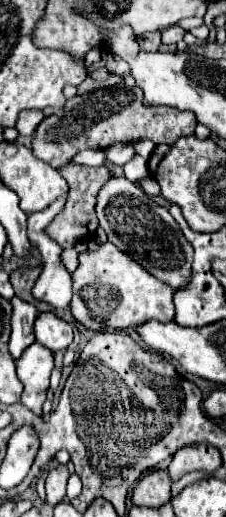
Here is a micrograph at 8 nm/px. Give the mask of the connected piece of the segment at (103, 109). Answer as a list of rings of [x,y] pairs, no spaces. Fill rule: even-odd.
[[[123,83],[75,95],[55,115],[45,117],[33,135],[33,155],[47,161],[51,167],[65,167],[73,155],[83,149],[107,149],[113,143],[133,143],[151,139],[159,143],[175,143],[183,135],[195,133],[197,119],[191,111],[179,111],[175,107],[151,107],[143,103],[143,91],[139,87],[127,89]],[[119,109],[119,111],[113,111]]]

